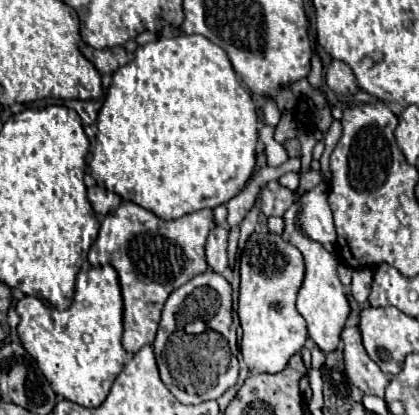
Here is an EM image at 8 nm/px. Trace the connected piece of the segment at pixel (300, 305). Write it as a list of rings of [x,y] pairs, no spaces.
[[[293,204],[285,212],[287,228],[283,232],[283,238],[289,240],[291,244],[295,244],[301,250],[303,258],[305,258],[305,280],[303,280],[303,286],[301,286],[299,296],[297,296],[297,310],[307,322],[309,338],[317,344],[317,348],[321,348],[325,354],[329,354],[339,346],[339,334],[341,334],[341,330],[345,326],[345,320],[347,320],[351,308],[349,308],[349,302],[345,298],[343,284],[337,278],[337,266],[339,266],[337,258],[331,252],[327,252],[319,242],[313,242],[309,238],[305,238],[297,230],[295,220],[297,220],[297,204]]]

